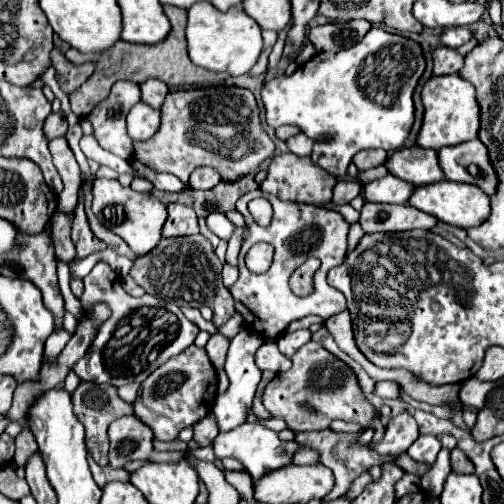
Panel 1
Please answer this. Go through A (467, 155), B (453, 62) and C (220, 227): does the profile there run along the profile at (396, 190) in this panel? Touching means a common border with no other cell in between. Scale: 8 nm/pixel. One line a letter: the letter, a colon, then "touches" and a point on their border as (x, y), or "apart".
A: apart
B: apart
C: apart

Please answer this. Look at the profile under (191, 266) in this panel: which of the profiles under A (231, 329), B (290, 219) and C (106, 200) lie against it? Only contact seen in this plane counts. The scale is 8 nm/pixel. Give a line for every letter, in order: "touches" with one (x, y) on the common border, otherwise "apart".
A: touches (227, 321)
B: touches (231, 299)
C: touches (150, 250)

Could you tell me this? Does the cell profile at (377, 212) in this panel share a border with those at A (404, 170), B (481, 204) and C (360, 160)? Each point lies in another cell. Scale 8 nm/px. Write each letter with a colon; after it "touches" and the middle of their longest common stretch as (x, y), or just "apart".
A: apart
B: touches (423, 211)
C: apart

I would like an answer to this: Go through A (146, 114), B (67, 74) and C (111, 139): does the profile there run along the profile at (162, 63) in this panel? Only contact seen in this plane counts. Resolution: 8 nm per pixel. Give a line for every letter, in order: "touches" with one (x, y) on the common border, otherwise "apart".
A: apart
B: touches (88, 78)
C: touches (110, 90)

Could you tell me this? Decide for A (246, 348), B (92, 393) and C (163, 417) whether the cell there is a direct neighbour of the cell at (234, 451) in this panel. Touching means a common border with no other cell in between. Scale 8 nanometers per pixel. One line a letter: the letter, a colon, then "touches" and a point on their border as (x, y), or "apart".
A: touches (232, 428)
B: apart
C: apart

